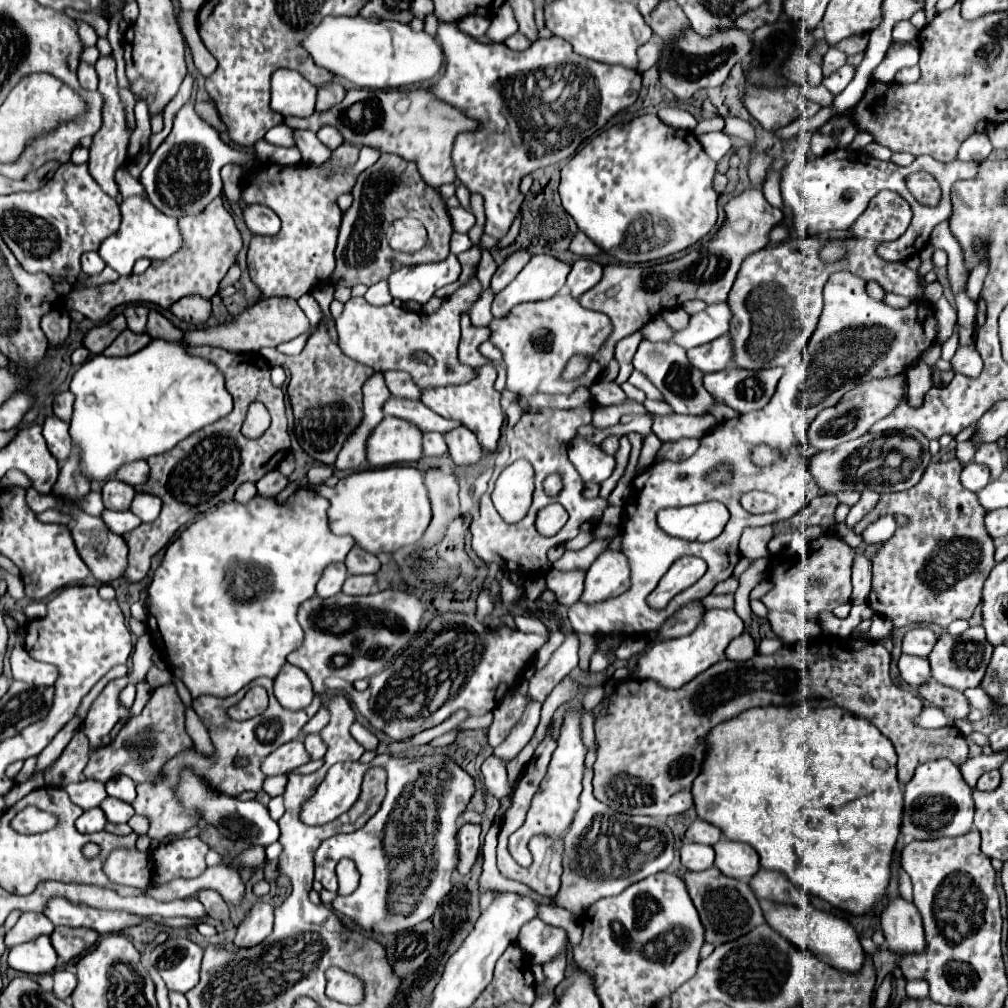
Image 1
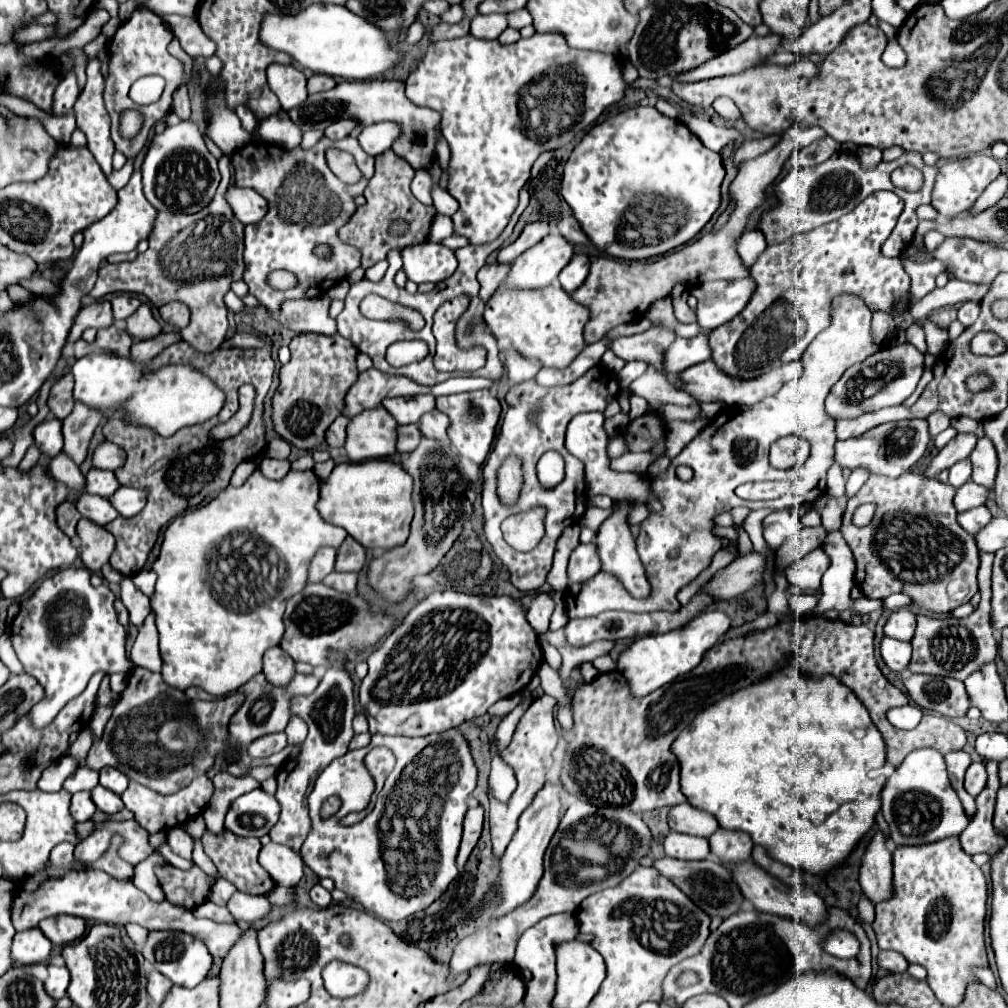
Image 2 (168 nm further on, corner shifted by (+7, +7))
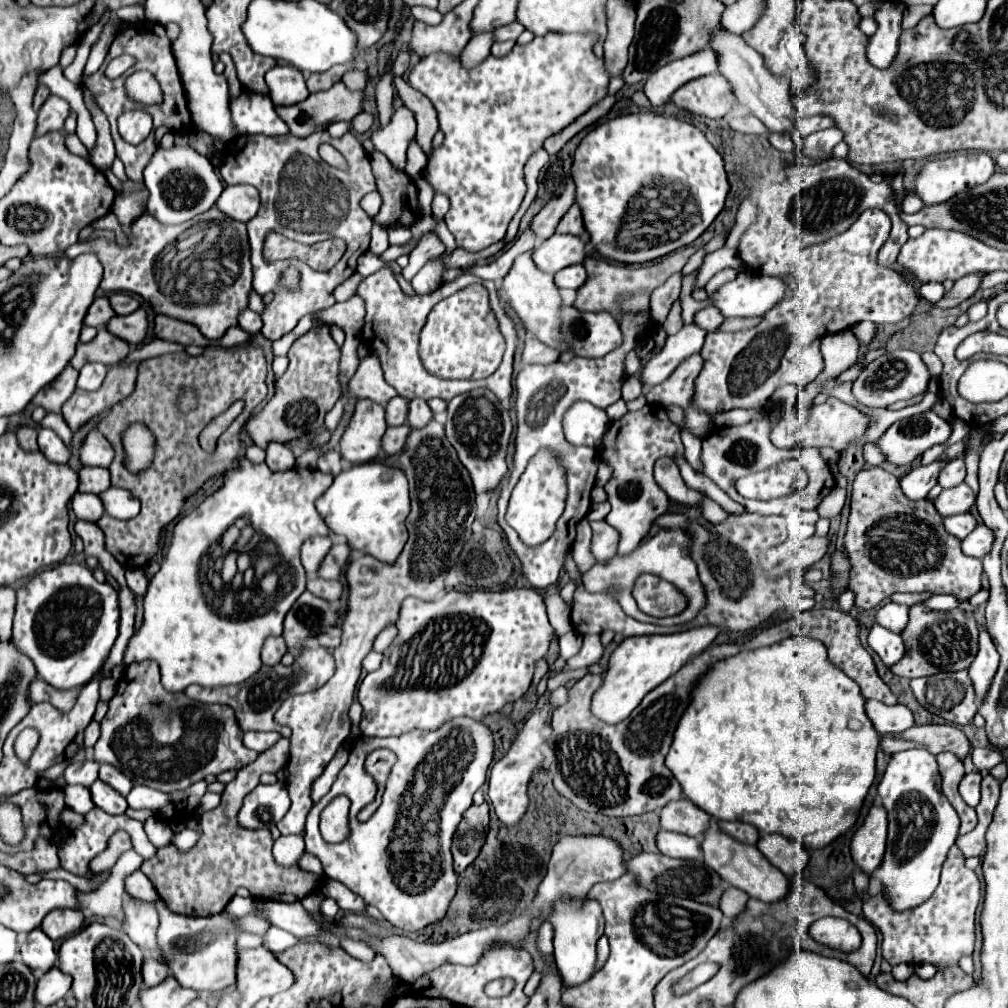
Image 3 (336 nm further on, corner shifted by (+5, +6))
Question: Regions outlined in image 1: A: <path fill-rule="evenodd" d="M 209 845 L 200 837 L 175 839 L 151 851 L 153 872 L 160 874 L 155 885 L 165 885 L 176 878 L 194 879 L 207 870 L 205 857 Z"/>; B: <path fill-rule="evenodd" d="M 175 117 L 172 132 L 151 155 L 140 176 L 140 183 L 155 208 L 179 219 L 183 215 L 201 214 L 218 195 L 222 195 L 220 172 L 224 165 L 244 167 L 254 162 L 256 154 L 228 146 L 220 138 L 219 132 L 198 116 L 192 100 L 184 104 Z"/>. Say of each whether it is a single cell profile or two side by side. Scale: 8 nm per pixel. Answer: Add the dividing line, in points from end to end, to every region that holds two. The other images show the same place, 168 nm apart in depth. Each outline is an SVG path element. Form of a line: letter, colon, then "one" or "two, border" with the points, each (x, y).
A: one
B: one

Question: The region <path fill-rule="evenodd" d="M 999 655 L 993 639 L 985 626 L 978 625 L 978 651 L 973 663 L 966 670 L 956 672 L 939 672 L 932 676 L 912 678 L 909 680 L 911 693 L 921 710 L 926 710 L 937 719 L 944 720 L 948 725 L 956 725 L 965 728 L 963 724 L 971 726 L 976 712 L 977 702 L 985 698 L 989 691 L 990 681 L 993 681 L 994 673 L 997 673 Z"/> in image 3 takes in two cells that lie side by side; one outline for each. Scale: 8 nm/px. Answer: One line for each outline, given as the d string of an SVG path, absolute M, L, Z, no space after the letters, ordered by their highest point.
M978 625L978 651L968 668L977 702L982 701L989 691L990 681L993 681L994 673L997 673L998 661L999 655L993 639L985 626Z
M968 669L956 672L939 672L932 676L912 678L909 680L911 693L921 710L926 710L931 715L936 715L937 719L944 720L948 725L956 725L965 728L963 724L971 726L978 705L976 701L975 688Z

